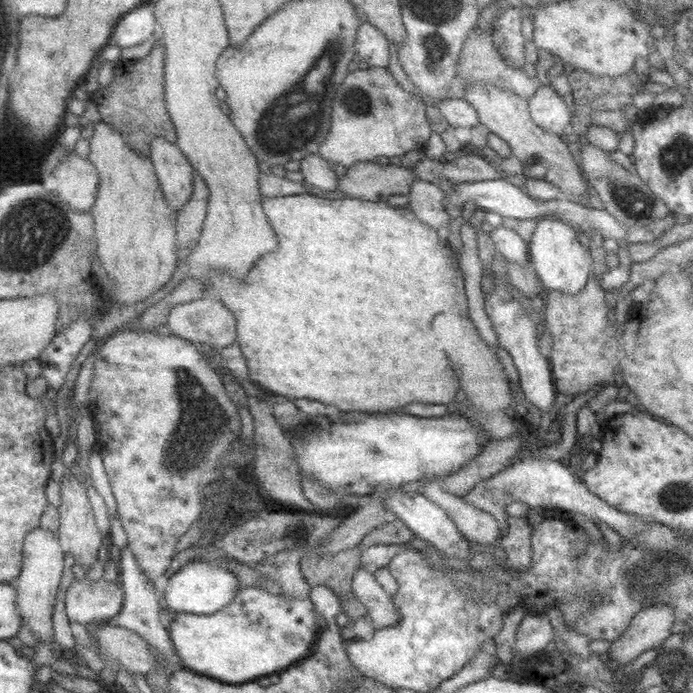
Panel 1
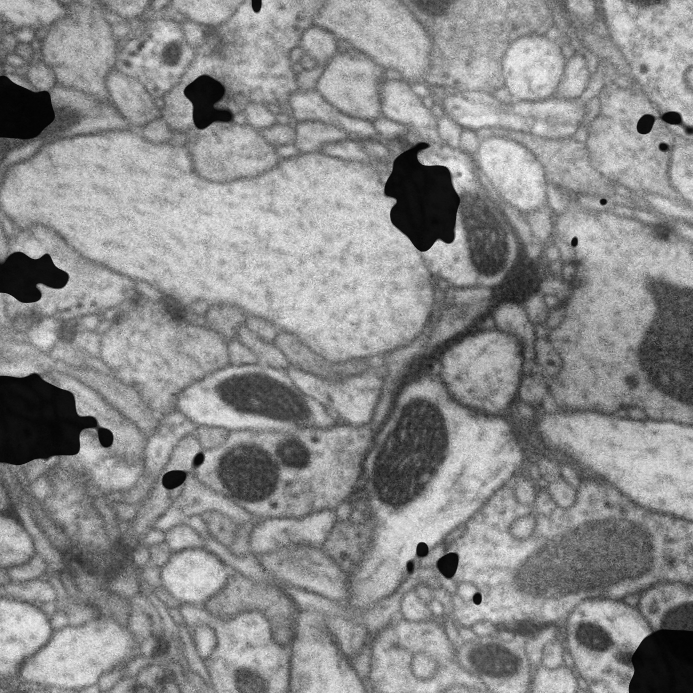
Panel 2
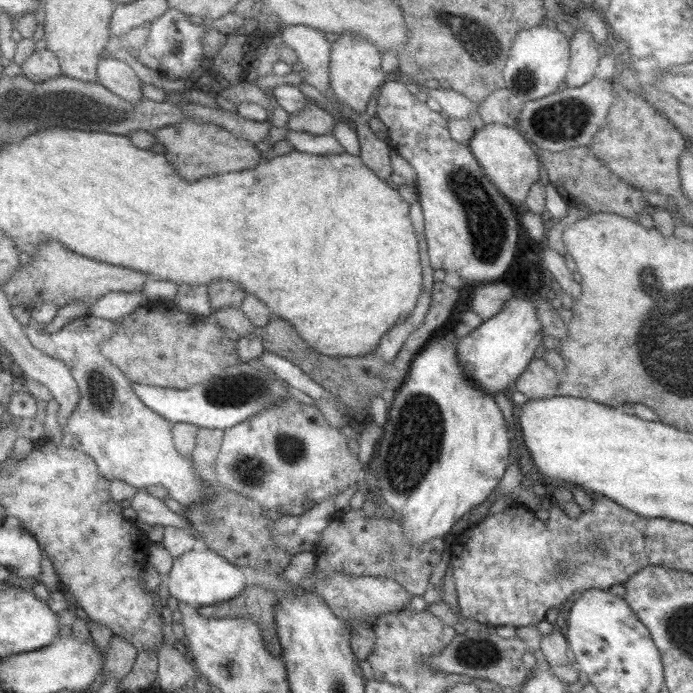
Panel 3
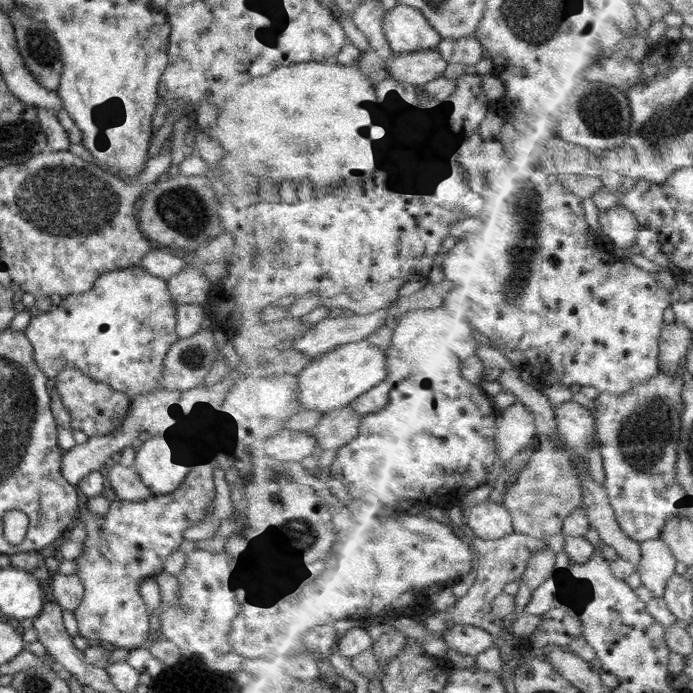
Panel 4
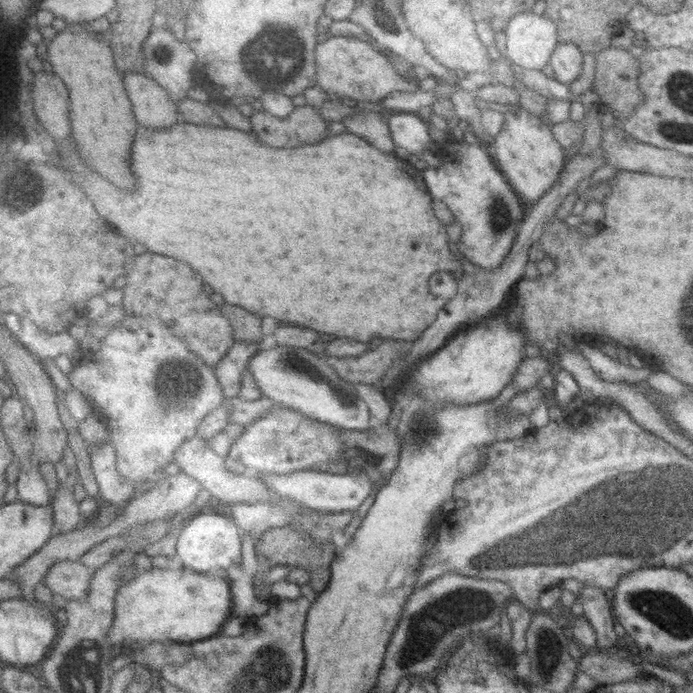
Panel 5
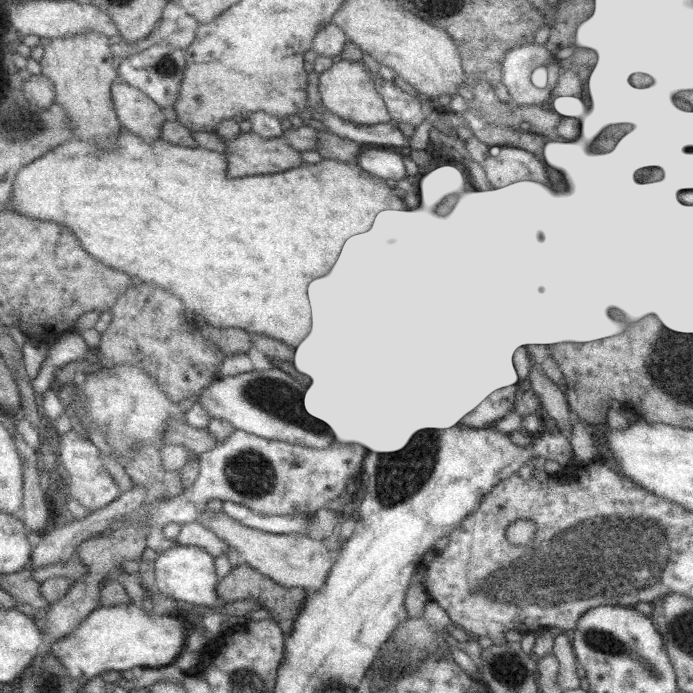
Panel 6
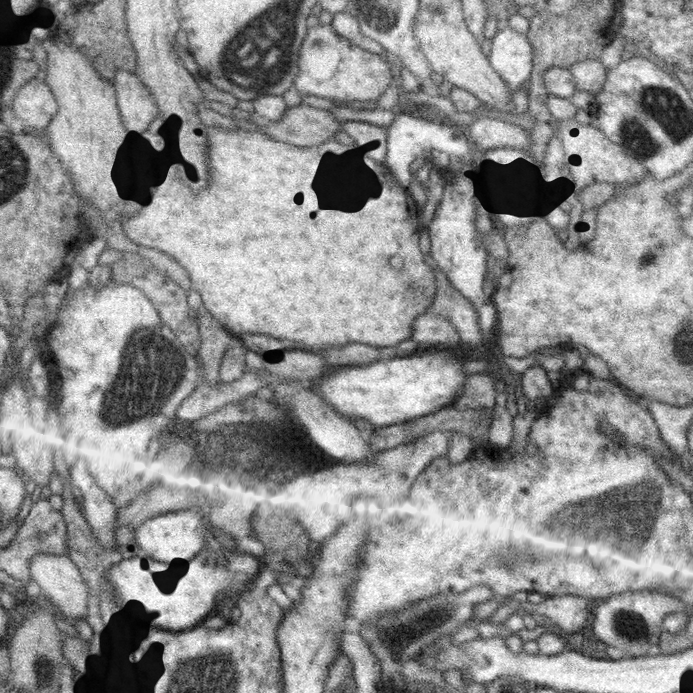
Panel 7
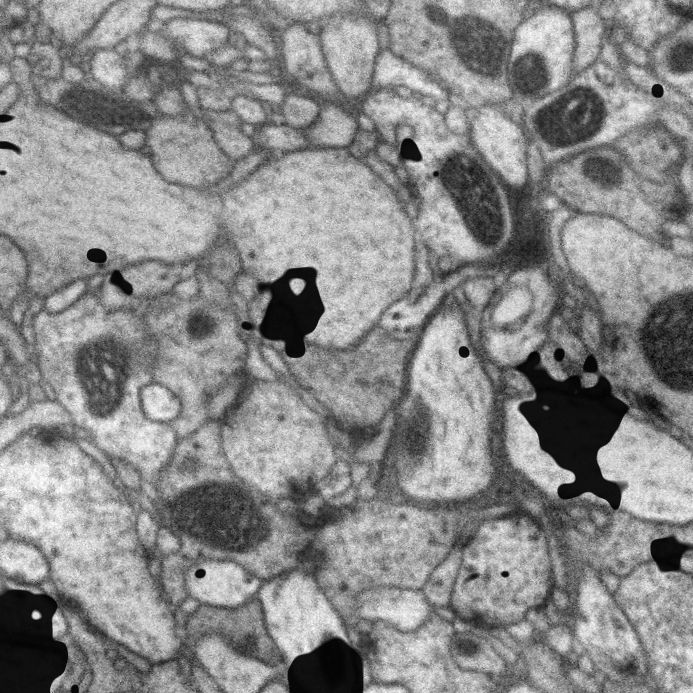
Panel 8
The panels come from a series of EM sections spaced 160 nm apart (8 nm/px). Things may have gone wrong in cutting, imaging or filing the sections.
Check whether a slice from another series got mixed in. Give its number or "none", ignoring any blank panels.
4

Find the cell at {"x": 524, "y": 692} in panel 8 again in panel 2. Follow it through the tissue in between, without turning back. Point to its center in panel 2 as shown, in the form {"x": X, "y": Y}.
{"x": 551, "y": 688}

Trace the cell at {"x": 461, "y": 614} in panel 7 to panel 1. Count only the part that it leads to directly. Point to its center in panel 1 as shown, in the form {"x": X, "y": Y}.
{"x": 535, "y": 634}

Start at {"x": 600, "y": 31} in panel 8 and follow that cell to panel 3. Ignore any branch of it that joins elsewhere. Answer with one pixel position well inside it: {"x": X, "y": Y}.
{"x": 584, "y": 54}

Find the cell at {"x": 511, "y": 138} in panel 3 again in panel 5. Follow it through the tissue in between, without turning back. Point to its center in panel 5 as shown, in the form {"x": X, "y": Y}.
{"x": 529, "y": 158}

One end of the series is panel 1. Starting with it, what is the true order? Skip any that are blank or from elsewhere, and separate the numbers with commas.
1, 7, 5, 6, 2, 3, 8

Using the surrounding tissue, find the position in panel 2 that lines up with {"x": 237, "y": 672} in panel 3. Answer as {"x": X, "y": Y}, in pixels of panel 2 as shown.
{"x": 237, "y": 672}

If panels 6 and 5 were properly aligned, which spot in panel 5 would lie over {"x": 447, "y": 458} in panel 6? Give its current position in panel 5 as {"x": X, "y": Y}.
{"x": 467, "y": 419}

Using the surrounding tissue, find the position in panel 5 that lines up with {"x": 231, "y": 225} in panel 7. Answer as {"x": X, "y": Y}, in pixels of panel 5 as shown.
{"x": 257, "y": 233}

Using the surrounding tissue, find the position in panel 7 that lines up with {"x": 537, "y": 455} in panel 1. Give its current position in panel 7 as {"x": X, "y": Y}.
{"x": 491, "y": 405}

